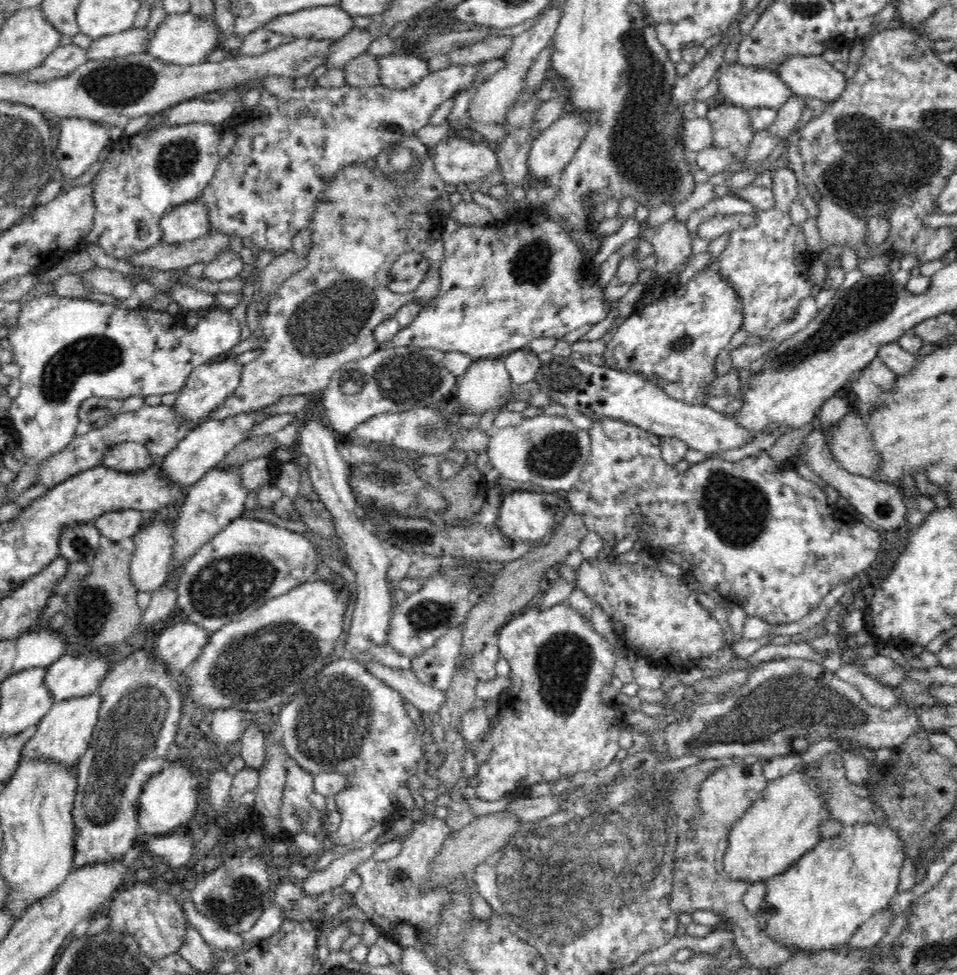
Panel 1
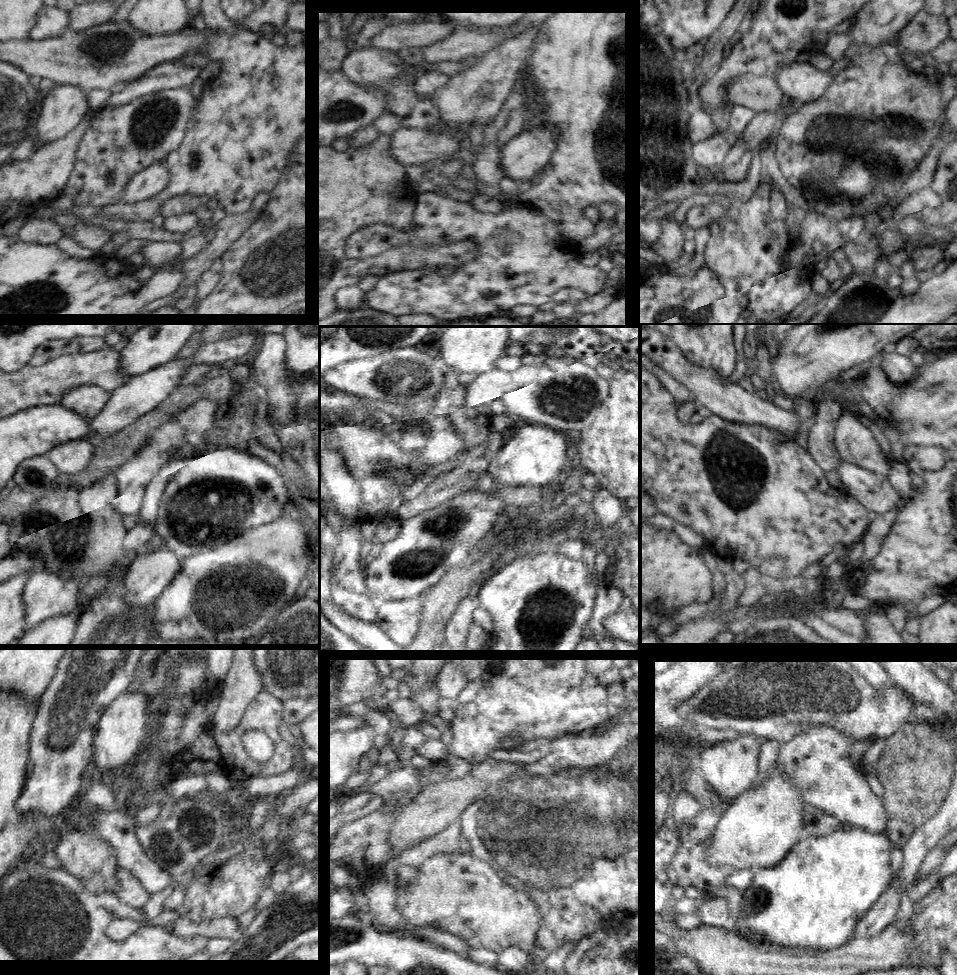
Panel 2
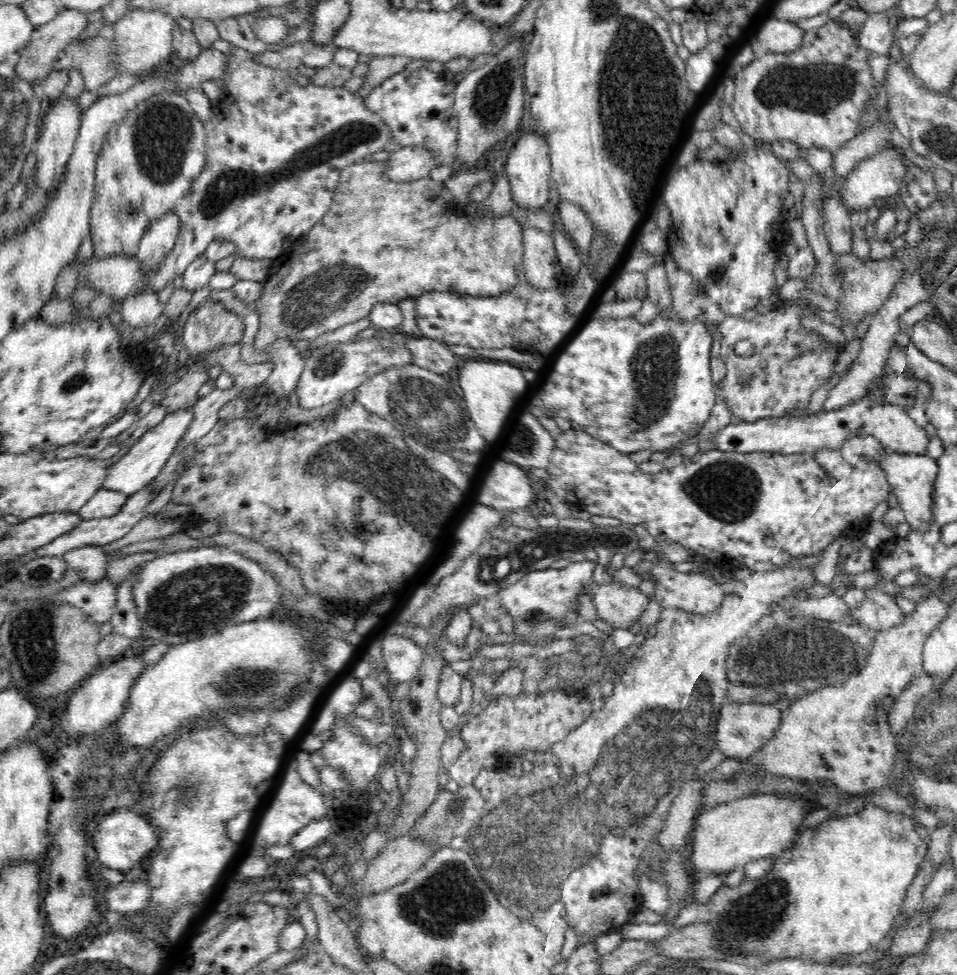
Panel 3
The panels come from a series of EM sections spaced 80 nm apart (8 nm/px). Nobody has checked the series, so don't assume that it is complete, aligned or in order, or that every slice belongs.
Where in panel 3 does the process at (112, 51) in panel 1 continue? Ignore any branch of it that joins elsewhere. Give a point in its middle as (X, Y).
(36, 60)

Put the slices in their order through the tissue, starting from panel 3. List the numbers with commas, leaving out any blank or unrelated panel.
3, 2, 1

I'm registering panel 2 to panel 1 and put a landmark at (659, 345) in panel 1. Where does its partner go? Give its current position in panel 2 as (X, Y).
(656, 314)

